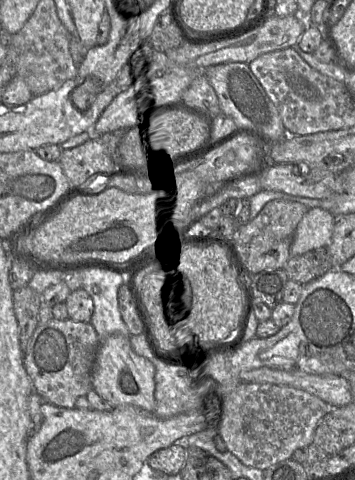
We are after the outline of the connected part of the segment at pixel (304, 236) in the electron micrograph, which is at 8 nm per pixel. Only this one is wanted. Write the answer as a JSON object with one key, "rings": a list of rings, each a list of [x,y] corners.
{"rings":[[[321,207],[308,208],[296,227],[290,246],[291,257],[308,251],[328,247],[331,242],[336,217]]]}

